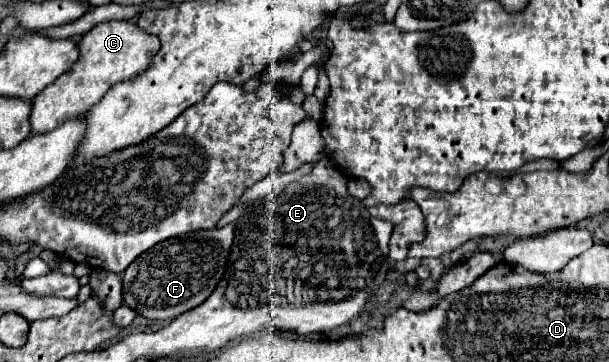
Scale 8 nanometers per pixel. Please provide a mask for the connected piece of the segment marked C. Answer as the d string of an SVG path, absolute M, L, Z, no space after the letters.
M104 21L92 27L78 43L78 49L82 57L72 65L70 71L60 75L48 89L44 89L34 99L30 123L34 133L46 133L56 129L64 119L78 117L90 111L92 105L96 105L112 85L134 77L142 73L152 57L156 55L160 47L160 41L156 35L150 35L142 31L132 21Z

